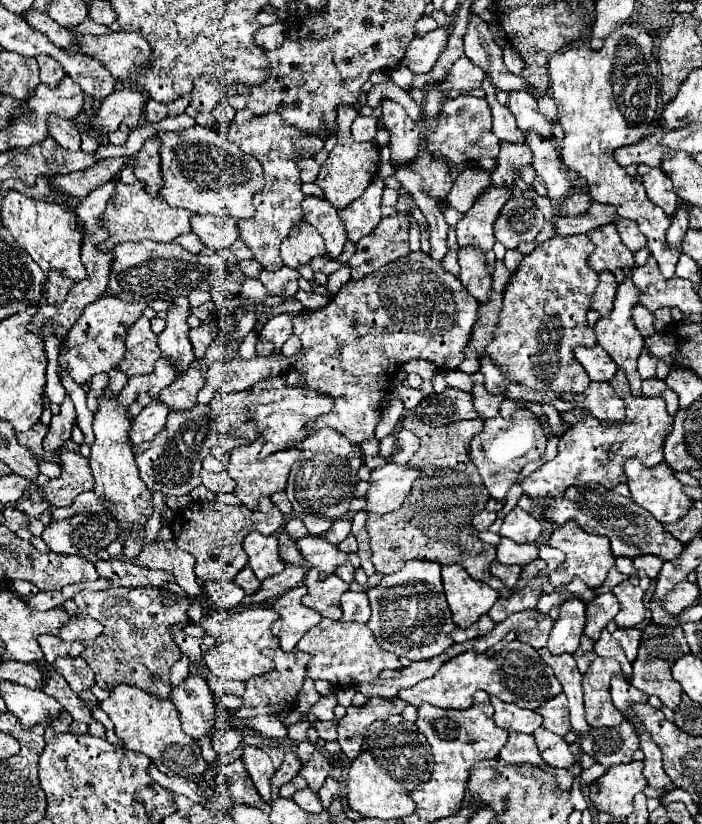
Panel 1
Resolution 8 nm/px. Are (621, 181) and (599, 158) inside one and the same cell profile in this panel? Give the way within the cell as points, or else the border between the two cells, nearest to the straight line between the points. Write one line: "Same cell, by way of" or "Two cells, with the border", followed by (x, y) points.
Same cell, by way of (606, 174)

